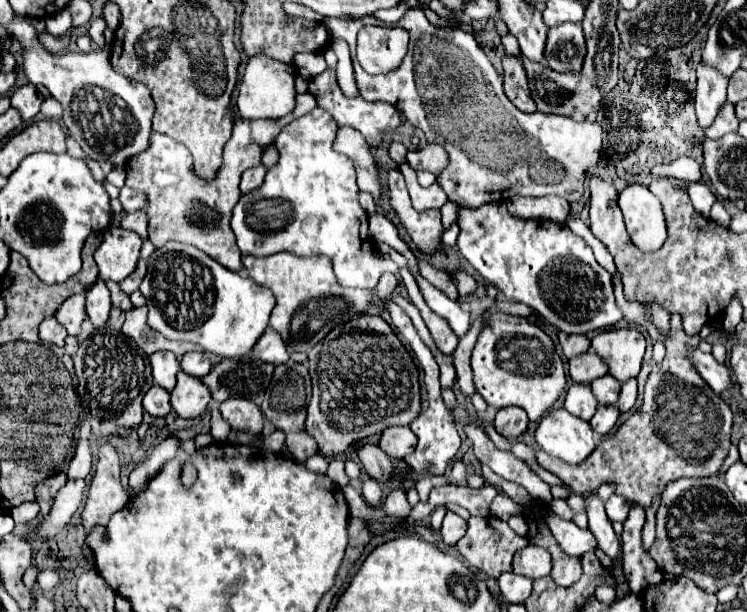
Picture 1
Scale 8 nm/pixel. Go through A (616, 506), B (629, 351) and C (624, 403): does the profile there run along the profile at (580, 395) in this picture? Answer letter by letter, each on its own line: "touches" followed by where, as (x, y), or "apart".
A: apart
B: apart
C: apart

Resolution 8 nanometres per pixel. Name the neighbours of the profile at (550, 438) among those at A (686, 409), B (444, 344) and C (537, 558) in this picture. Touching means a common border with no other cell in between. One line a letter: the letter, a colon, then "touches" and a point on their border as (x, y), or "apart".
A: touches (563, 459)
B: apart
C: apart

